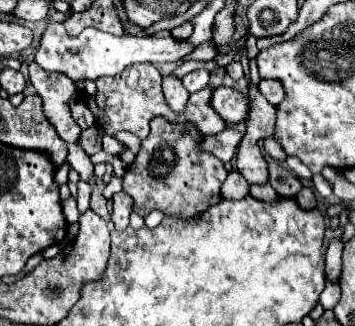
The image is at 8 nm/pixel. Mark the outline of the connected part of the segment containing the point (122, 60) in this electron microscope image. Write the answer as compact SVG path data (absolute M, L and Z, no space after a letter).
M49 22L43 32L39 50L35 54L35 62L47 72L61 72L69 76L75 84L81 84L85 80L95 82L101 76L115 76L127 66L139 62L153 62L153 64L177 62L191 52L193 48L187 46L185 40L155 38L155 36L127 36L127 34L115 36L93 28L85 28L79 36L71 36L67 34L63 22Z

